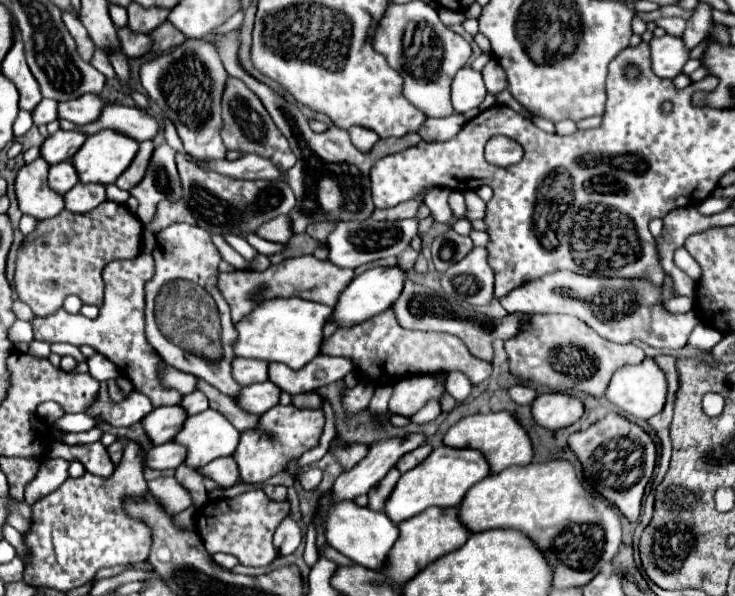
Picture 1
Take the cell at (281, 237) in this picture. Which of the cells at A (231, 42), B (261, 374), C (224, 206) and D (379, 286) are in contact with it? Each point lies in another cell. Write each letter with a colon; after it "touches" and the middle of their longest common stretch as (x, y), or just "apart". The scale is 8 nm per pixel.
A: touches (289, 224)
B: apart
C: touches (269, 220)
D: apart

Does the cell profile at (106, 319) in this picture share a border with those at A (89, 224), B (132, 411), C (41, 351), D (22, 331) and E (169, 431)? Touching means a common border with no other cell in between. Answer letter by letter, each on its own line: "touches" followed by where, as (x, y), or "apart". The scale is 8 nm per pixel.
A: touches (103, 270)
B: touches (146, 396)
C: touches (42, 340)
D: touches (32, 330)
E: touches (166, 405)

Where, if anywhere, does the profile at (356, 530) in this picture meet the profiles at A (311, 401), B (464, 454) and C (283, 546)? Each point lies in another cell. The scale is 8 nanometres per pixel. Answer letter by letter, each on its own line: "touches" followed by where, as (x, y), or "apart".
A: apart
B: touches (391, 519)
C: apart

